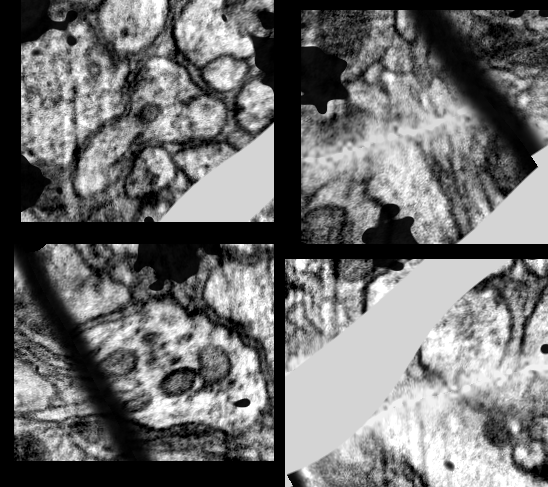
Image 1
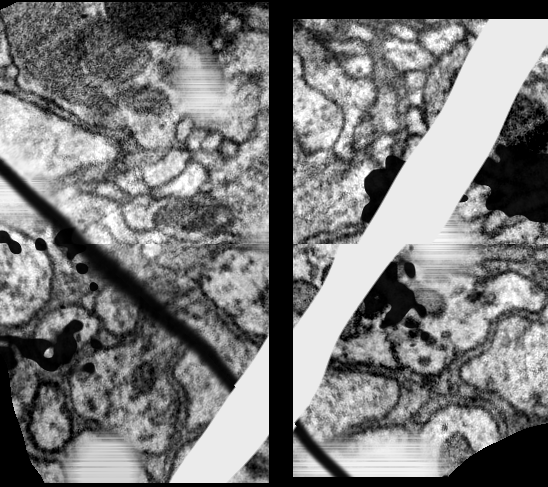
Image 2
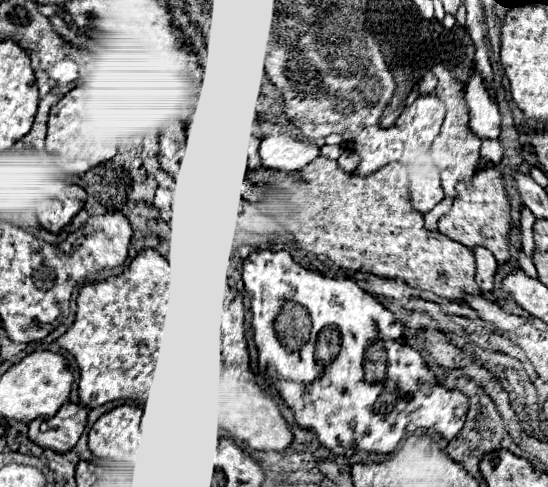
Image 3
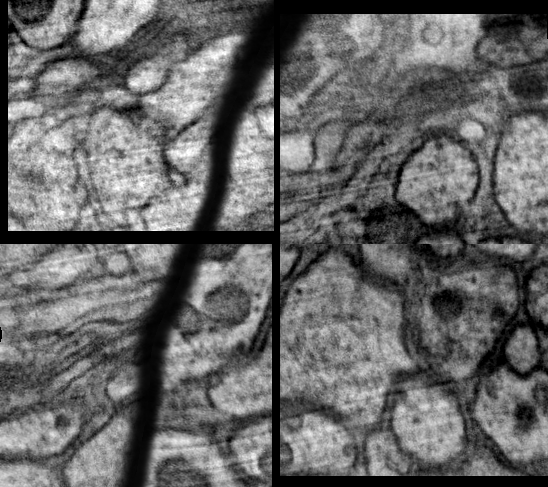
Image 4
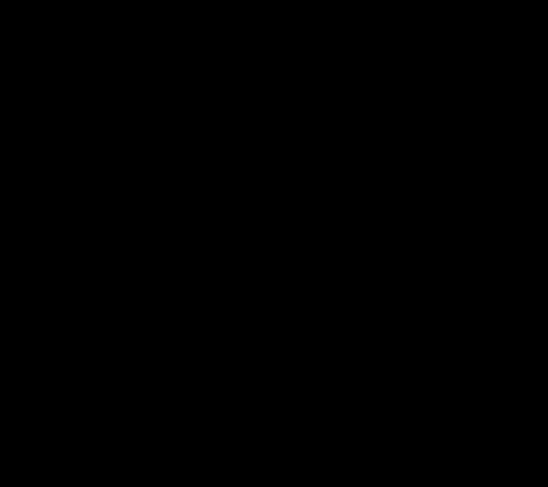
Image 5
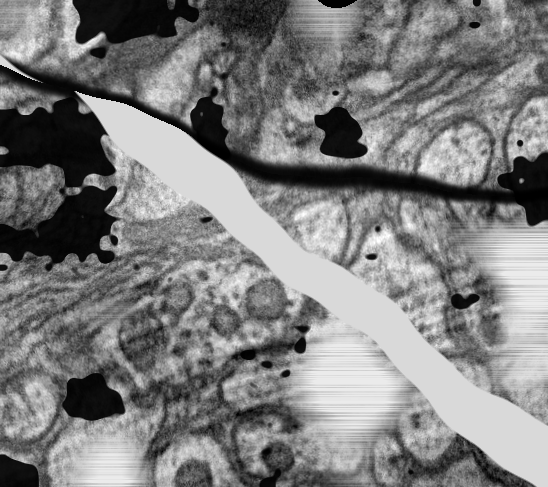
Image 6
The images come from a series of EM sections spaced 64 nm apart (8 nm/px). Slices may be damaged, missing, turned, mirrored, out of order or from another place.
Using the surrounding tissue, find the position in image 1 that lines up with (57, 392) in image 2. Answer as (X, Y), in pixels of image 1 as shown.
(239, 124)

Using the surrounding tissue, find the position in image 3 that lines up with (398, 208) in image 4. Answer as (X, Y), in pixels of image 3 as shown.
(109, 162)

